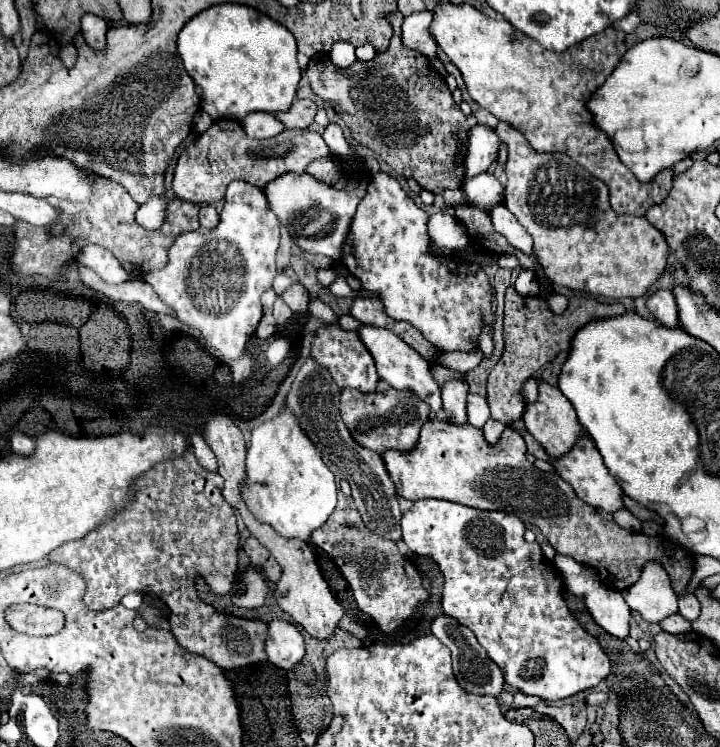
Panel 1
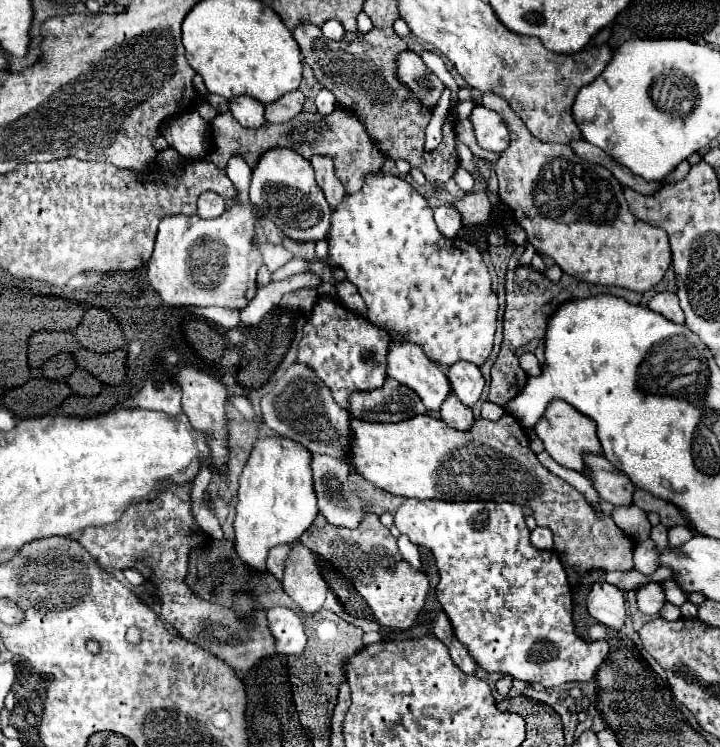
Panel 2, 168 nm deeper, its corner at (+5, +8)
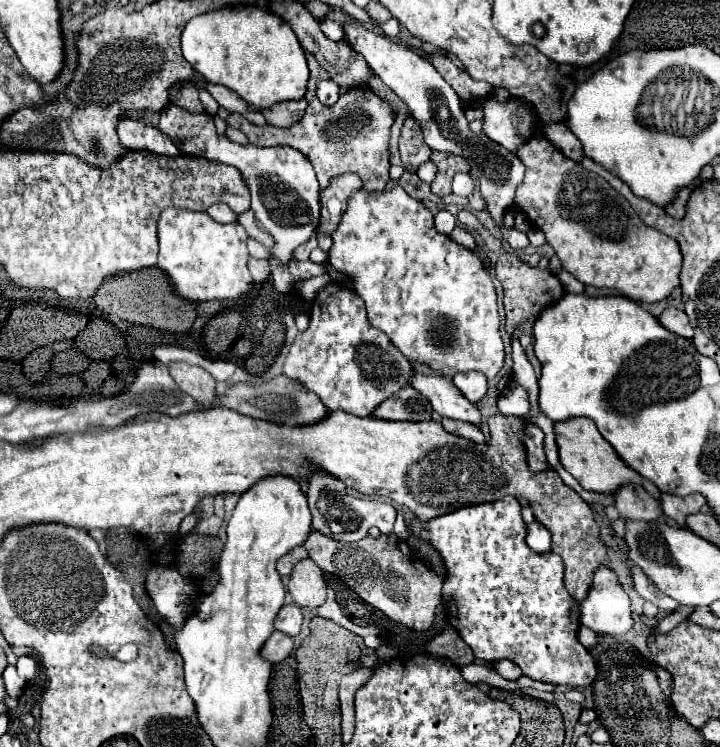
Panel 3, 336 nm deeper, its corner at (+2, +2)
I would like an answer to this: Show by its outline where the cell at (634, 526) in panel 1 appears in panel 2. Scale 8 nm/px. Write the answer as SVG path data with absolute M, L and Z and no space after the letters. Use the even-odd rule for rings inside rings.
M623 506L623 508L615 508L611 518L615 520L615 524L629 536L633 538L637 544L641 540L647 540L649 538L649 530L651 530L651 524L647 520L647 514L637 508L637 506Z

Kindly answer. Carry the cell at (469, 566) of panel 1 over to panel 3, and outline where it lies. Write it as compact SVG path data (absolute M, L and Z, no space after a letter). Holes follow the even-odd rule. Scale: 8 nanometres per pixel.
M506 496L496 502L486 502L478 506L466 506L456 512L438 516L428 524L418 518L408 522L408 528L420 538L428 540L442 556L446 566L446 580L442 587L442 605L446 620L452 624L462 640L472 648L474 656L484 662L494 662L508 658L516 662L524 676L542 682L554 682L558 686L586 688L596 678L596 664L590 652L578 642L576 632L580 622L576 622L578 602L568 596L564 588L564 564L554 552L538 554L528 548L524 534L526 524L520 514L520 504L516 498Z

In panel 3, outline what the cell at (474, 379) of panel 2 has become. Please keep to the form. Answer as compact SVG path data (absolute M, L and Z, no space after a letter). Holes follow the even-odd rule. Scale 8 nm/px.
M464 372L464 374L456 374L454 376L454 386L470 400L470 402L478 402L486 390L488 390L488 382L486 376L482 372Z

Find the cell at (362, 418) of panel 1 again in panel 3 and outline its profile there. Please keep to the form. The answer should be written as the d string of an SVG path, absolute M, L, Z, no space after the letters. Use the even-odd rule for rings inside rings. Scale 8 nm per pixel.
M408 386L408 388L402 388L392 398L384 400L374 410L374 416L382 418L382 420L420 422L420 420L430 420L432 406L428 404L428 400L424 400L424 396L420 396L420 392L416 392L412 386Z

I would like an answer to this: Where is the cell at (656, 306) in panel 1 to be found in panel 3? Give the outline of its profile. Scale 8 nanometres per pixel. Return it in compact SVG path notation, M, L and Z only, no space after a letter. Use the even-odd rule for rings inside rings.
M666 308L666 310L662 312L662 316L660 316L660 324L662 324L666 330L670 330L670 332L674 332L674 334L680 334L680 336L686 338L686 340L692 340L692 326L690 326L690 322L688 322L686 312L682 312L682 310L678 310L678 308Z

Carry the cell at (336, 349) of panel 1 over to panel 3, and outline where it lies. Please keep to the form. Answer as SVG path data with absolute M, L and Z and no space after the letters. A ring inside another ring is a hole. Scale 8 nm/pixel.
M330 282L312 302L308 330L294 338L284 362L284 374L316 392L330 410L370 416L386 398L408 386L412 364L384 332L368 322L362 298L342 284Z

